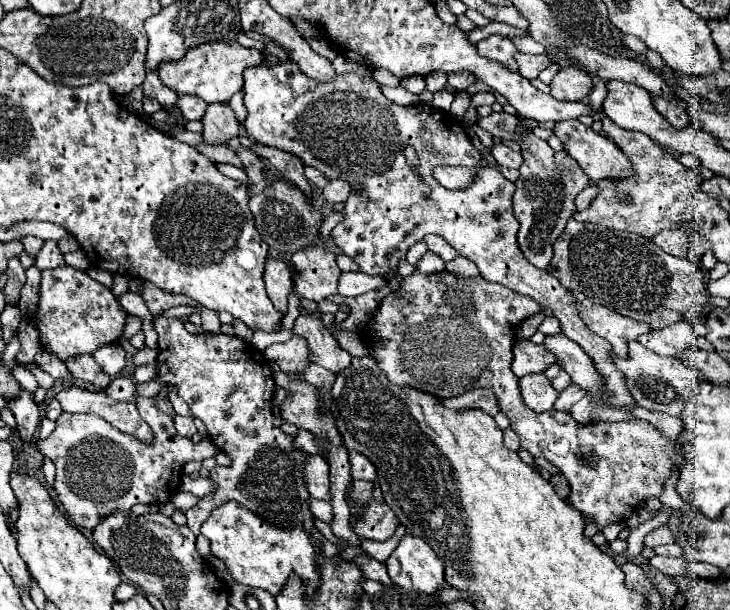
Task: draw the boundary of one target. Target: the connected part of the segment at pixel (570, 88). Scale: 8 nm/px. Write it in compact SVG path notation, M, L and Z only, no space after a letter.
M576 65L562 67L550 83L550 95L558 101L580 101L590 95L592 81L584 69L576 69Z

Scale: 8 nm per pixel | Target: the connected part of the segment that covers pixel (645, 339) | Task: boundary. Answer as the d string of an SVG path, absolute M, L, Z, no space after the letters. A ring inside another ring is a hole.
M686 321L664 327L660 331L650 331L648 335L642 335L638 341L662 357L676 359L682 359L682 355L690 349L698 349L692 325L688 325Z

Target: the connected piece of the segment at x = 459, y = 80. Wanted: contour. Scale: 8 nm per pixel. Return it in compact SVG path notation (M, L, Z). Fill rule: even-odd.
M450 73L448 75L448 87L454 91L466 91L468 85L472 85L476 81L476 77L472 77L472 73Z

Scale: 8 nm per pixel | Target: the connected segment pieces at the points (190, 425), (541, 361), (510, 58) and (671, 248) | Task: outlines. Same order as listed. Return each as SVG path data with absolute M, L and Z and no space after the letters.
M174 417L174 423L176 423L176 431L182 435L182 437L192 437L196 433L196 427L194 427L194 419L192 417Z
M516 339L514 343L514 361L512 371L516 377L524 377L530 373L542 373L552 363L556 363L556 357L544 349L544 345L534 345L528 339Z
M490 35L486 39L482 39L478 45L478 53L482 57L488 57L492 61L498 61L502 63L504 67L508 67L510 71L518 71L518 63L514 59L514 53L518 51L516 45L508 39L508 37L502 37L502 35Z
M668 229L668 231L662 231L658 233L656 237L652 237L652 241L664 249L666 253L674 255L674 257L686 257L688 253L688 245L692 243L690 237L678 229Z

